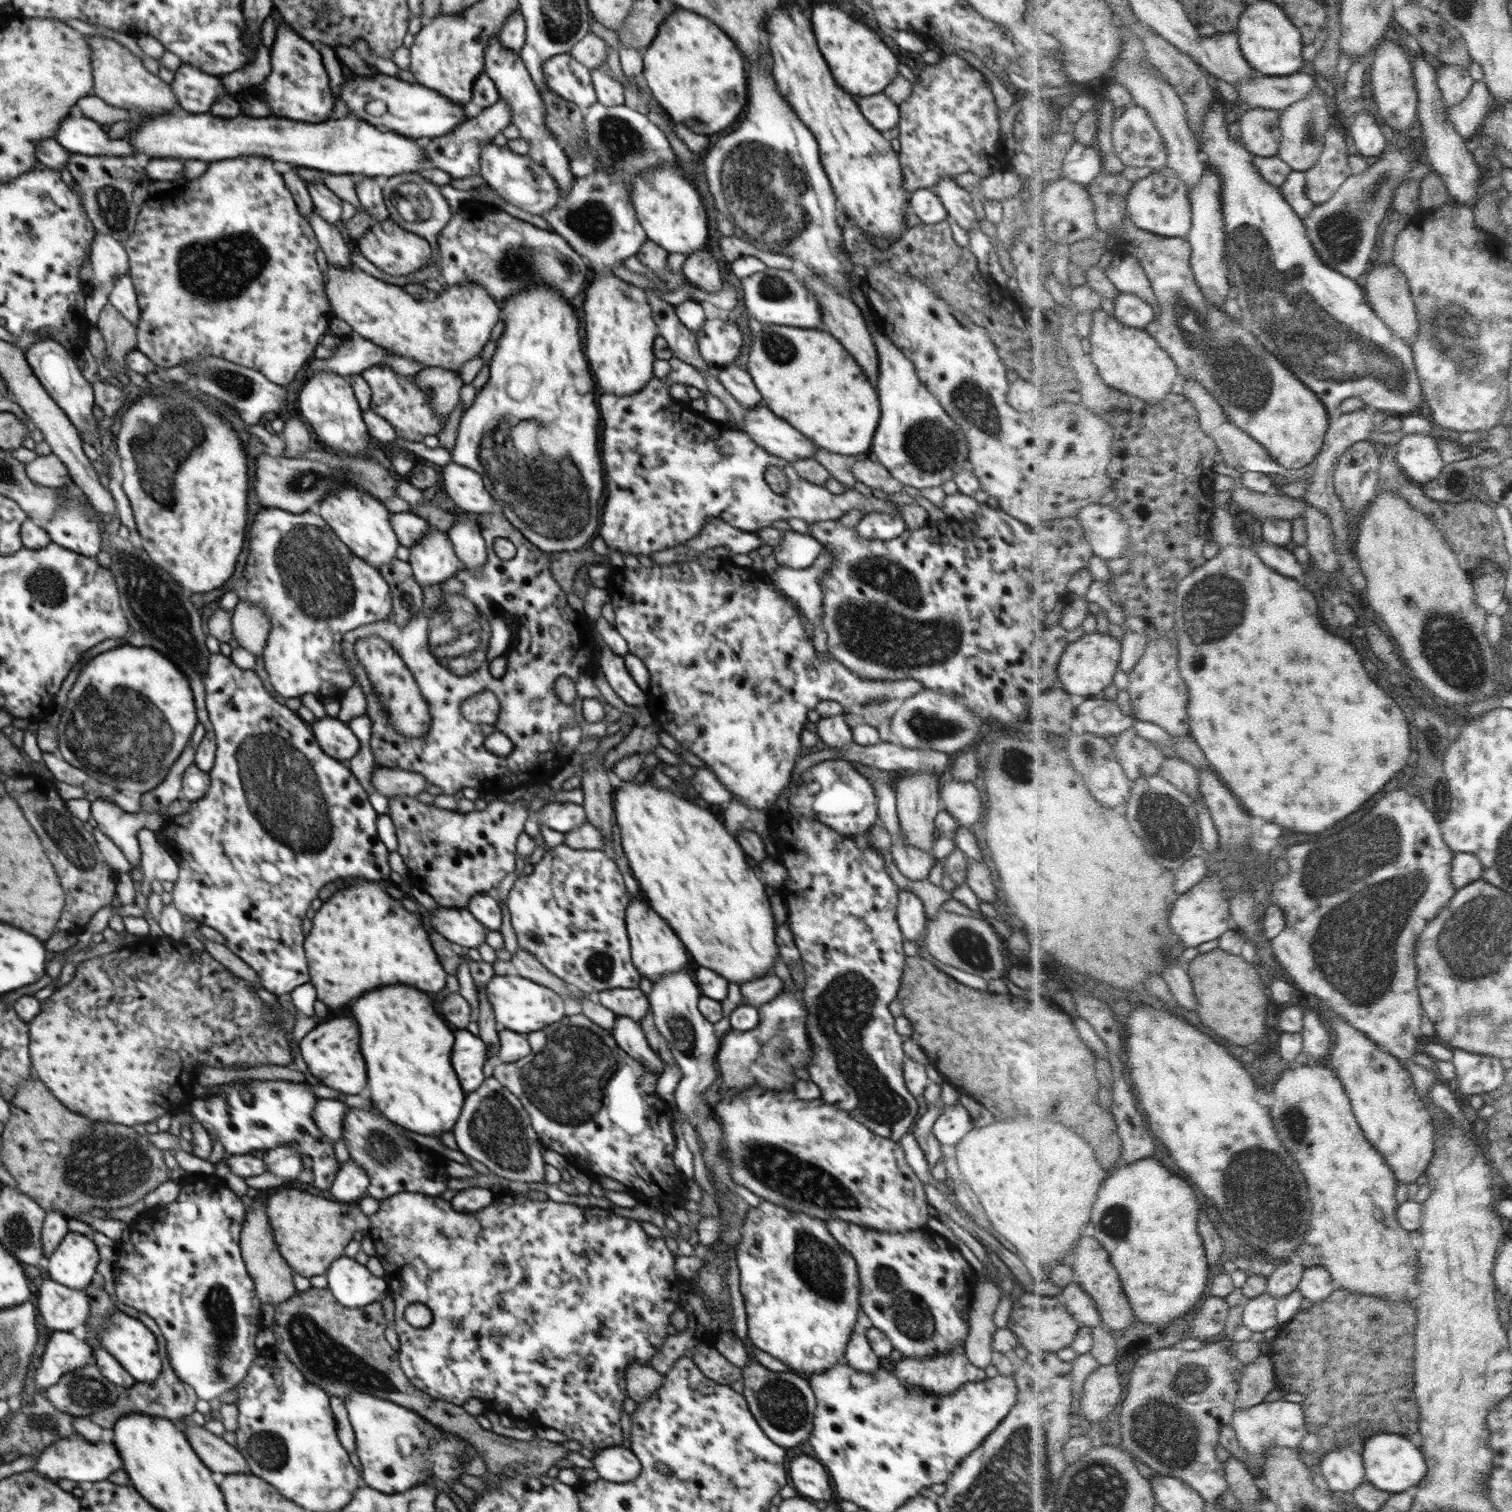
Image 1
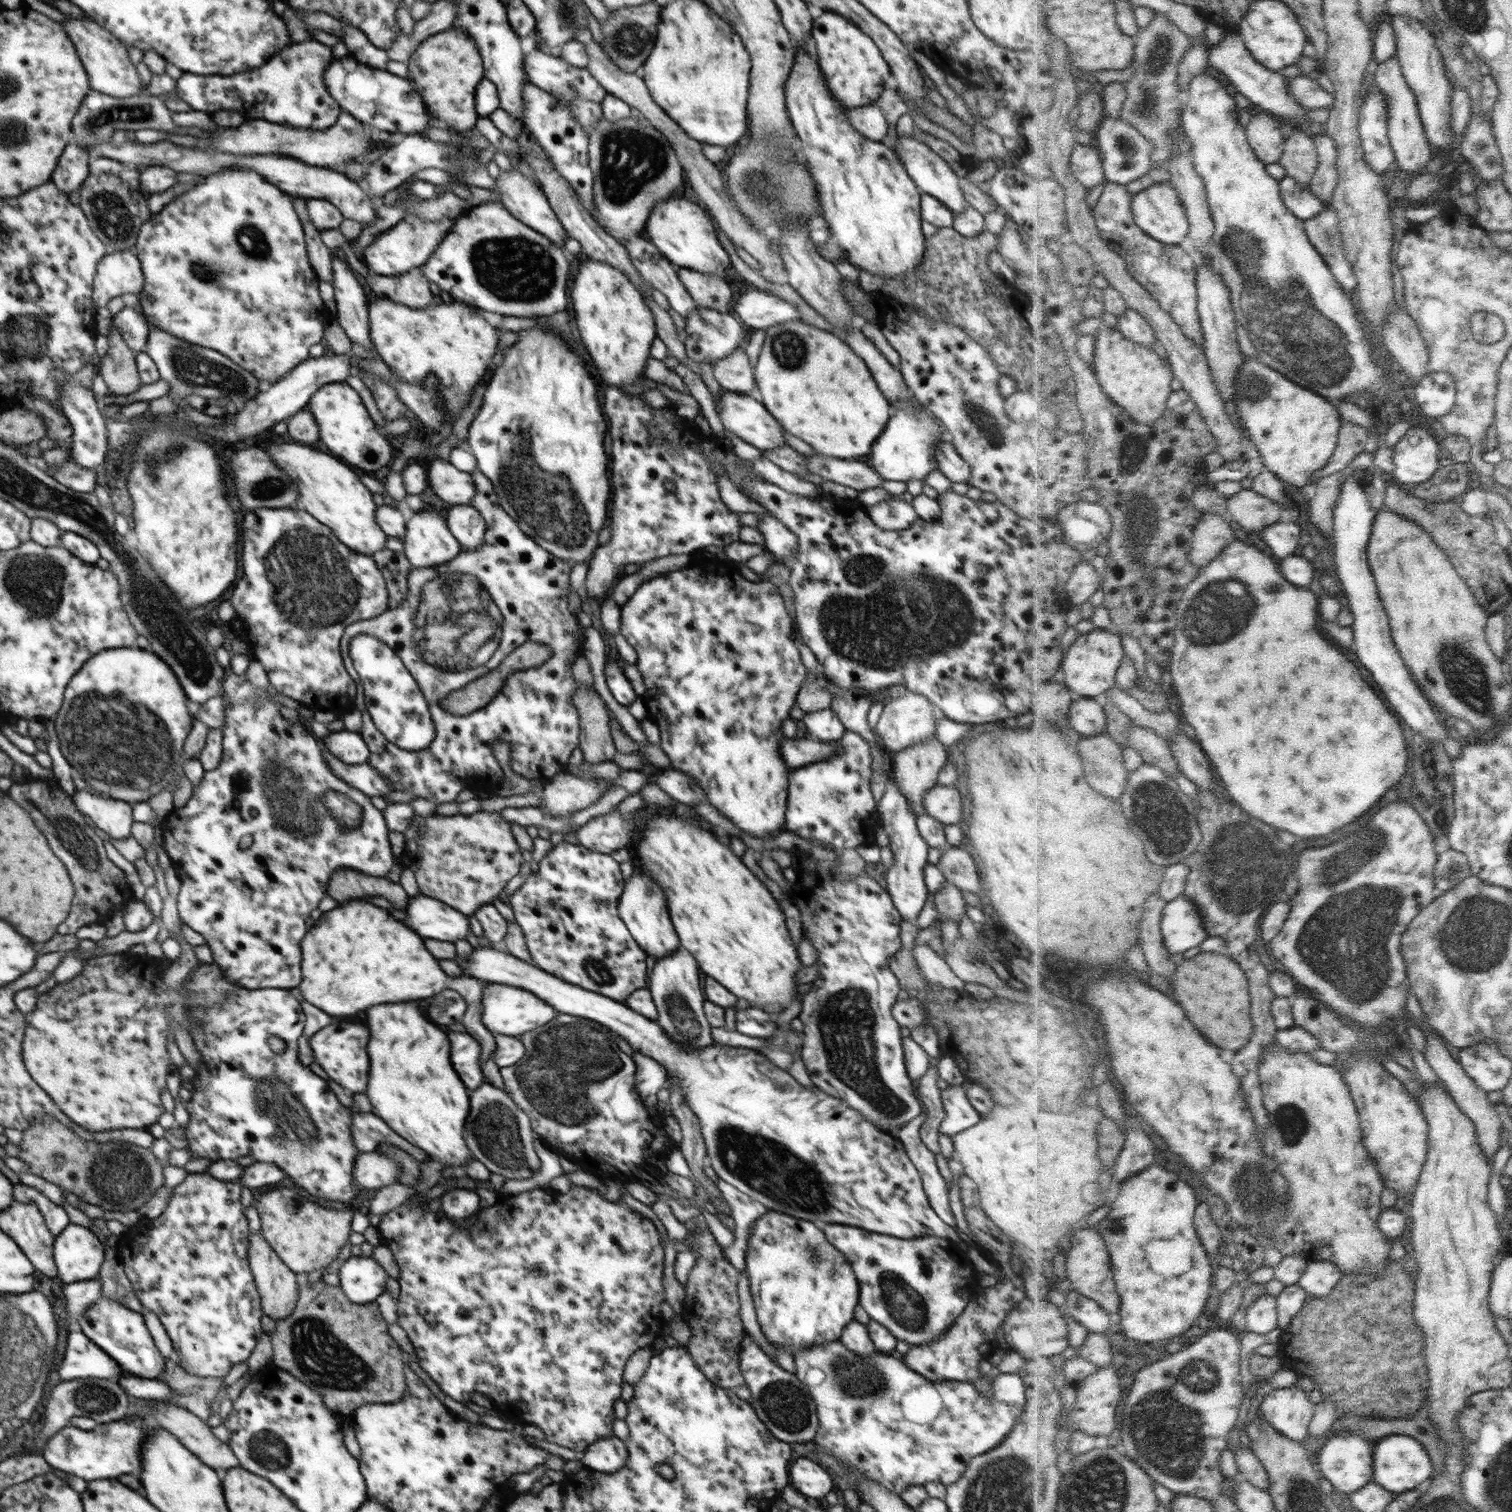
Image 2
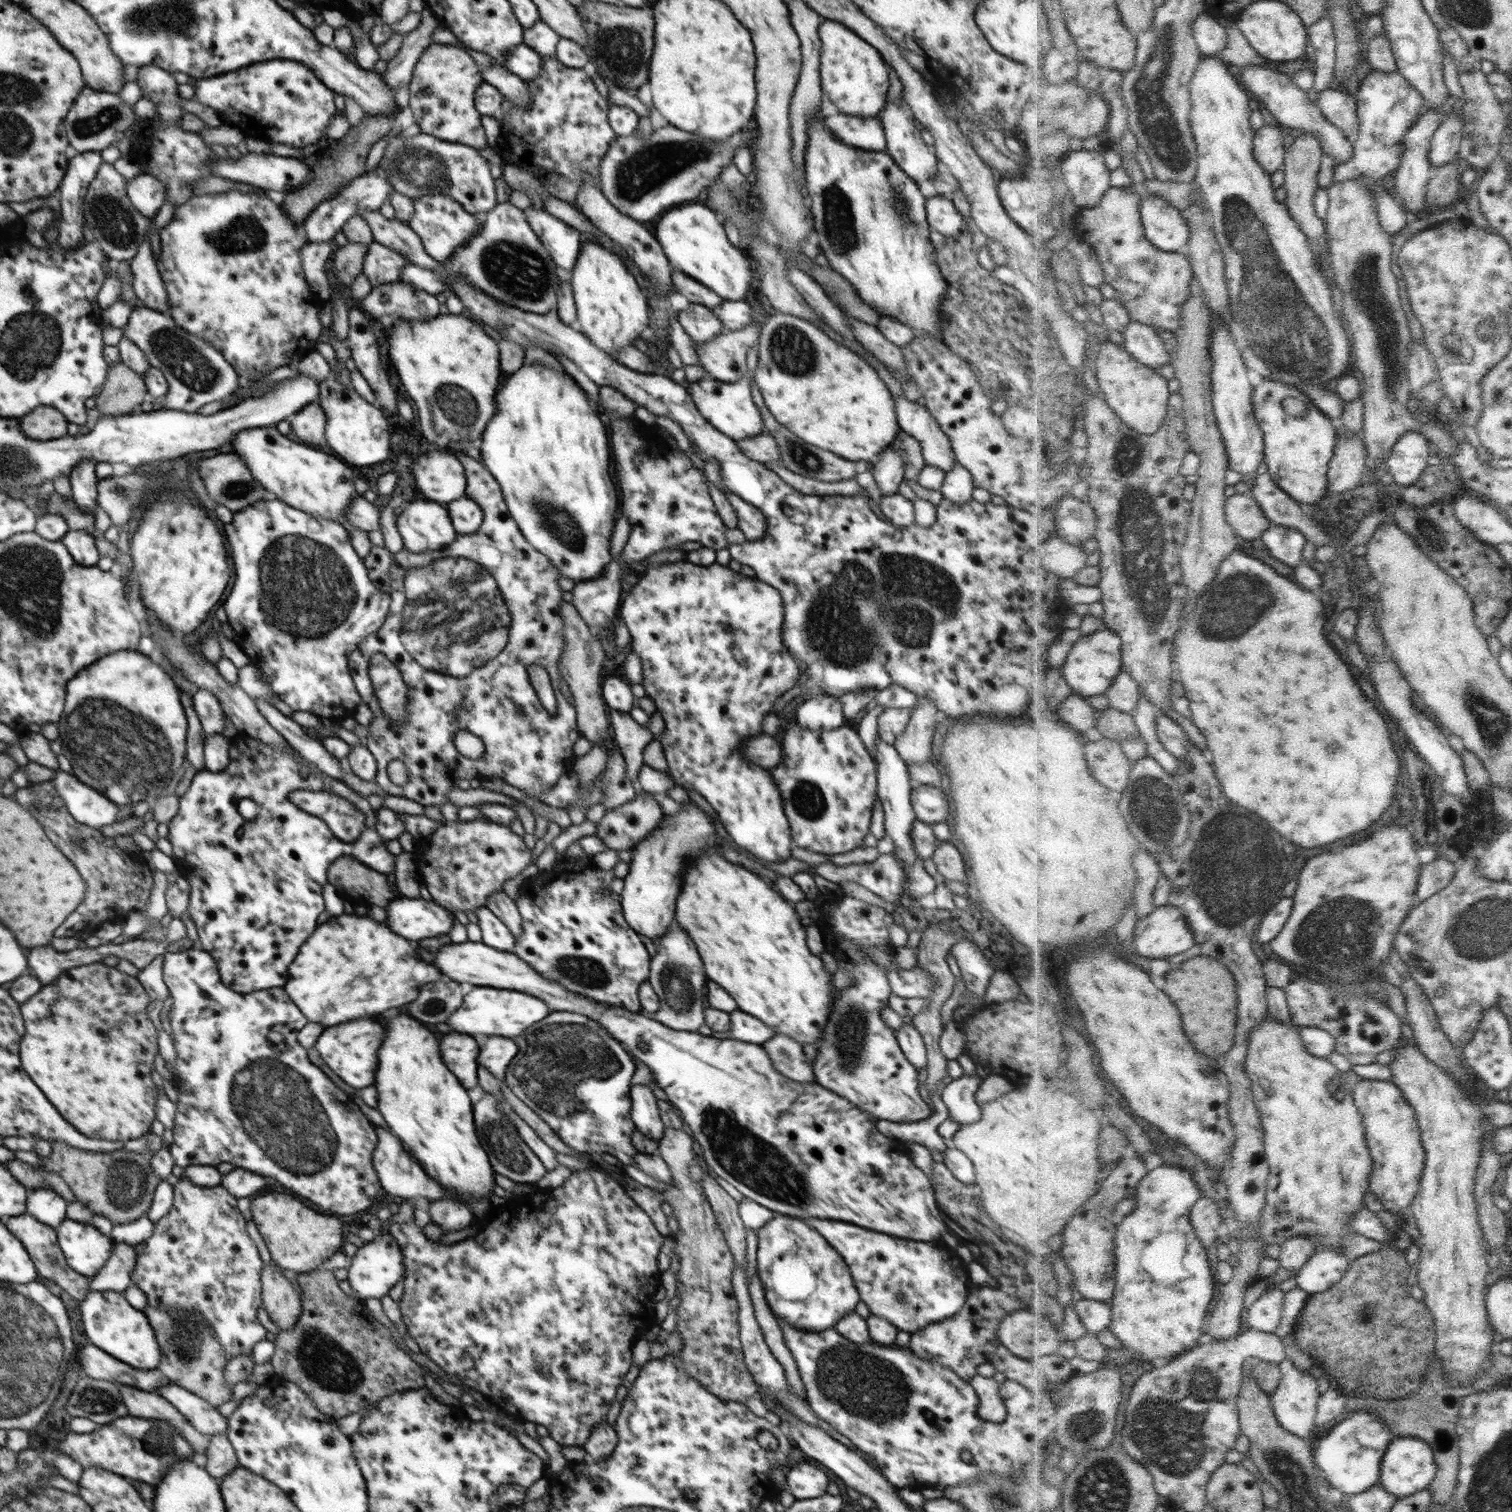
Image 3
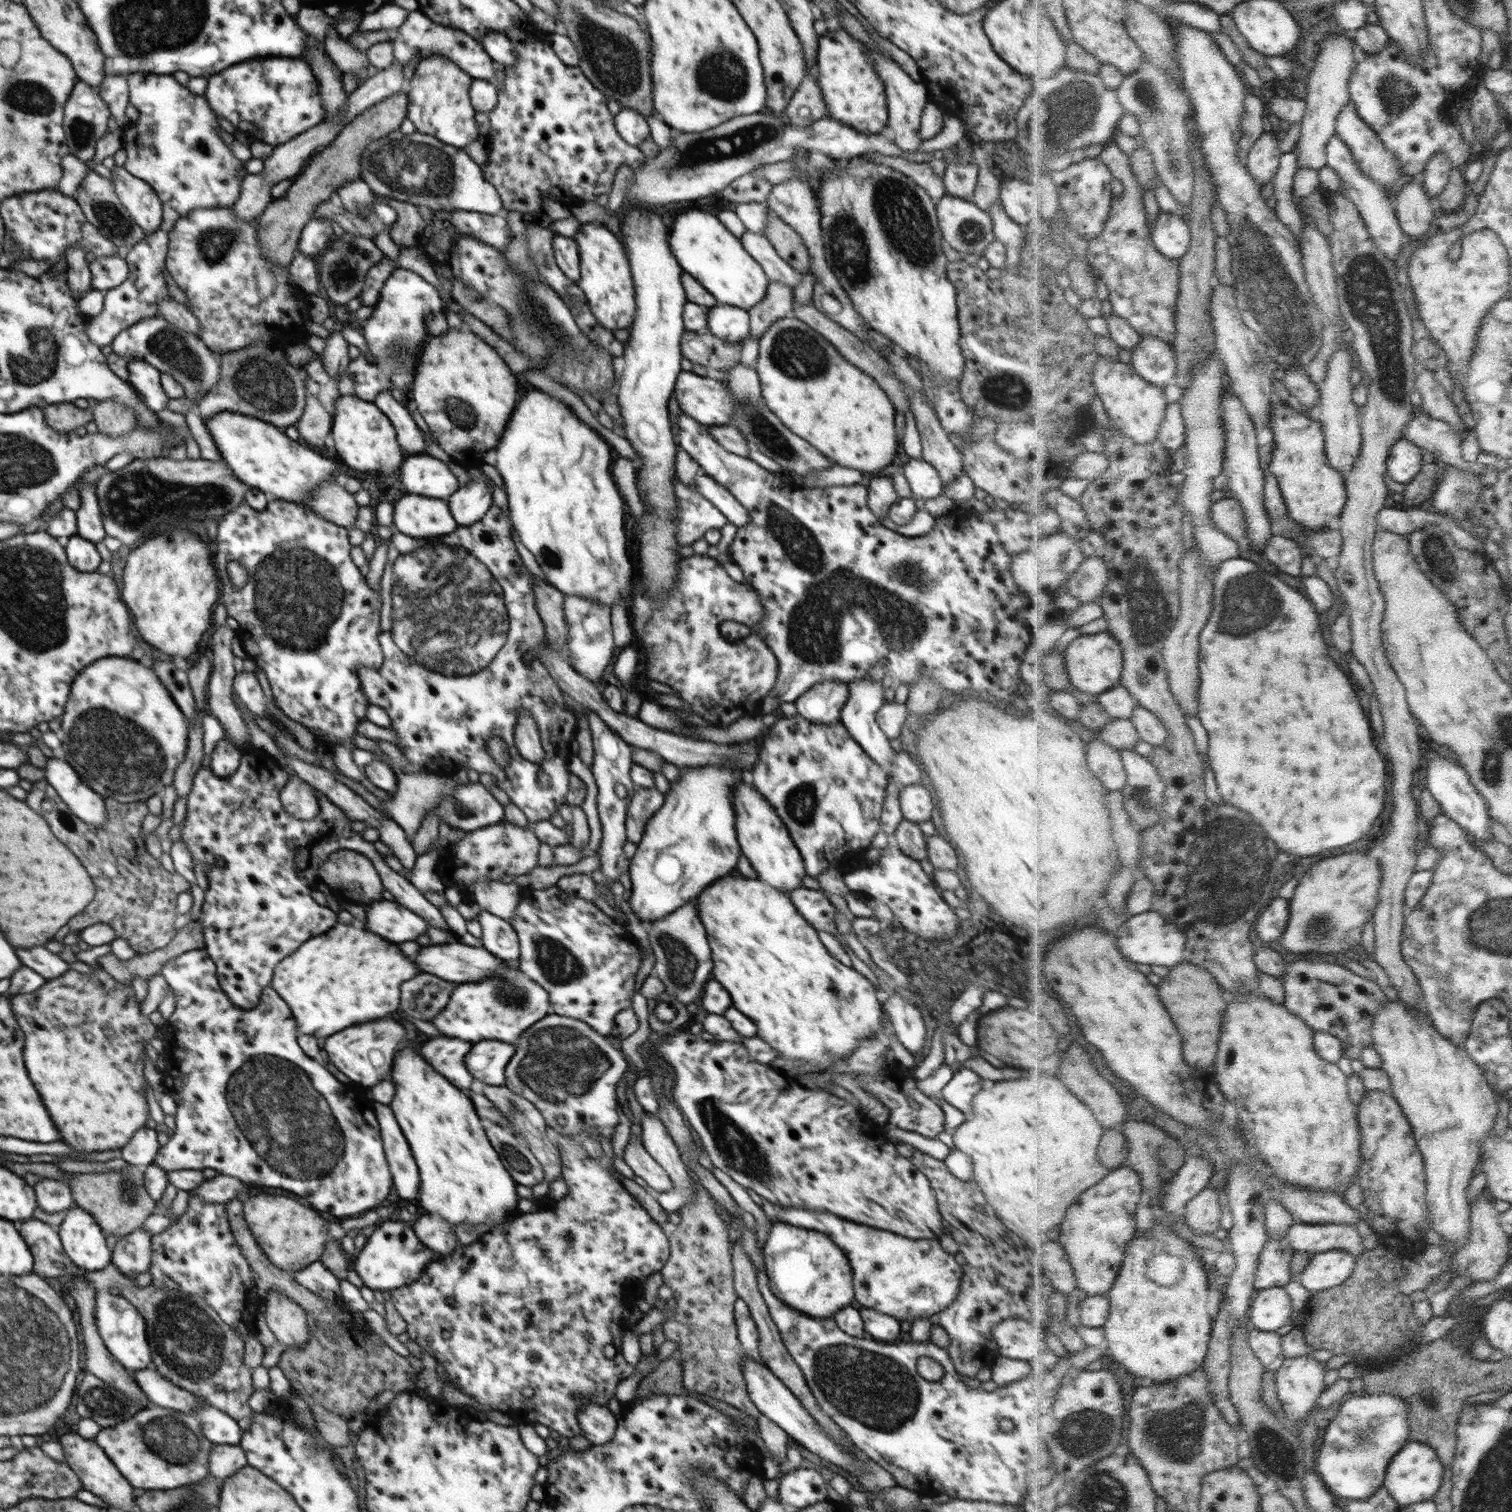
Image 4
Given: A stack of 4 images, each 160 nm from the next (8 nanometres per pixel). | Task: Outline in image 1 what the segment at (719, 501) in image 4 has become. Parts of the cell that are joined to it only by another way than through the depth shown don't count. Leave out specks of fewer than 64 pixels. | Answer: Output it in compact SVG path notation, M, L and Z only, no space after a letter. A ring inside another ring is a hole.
M790 528L781 531L779 546L773 547L777 563L797 571L812 566L821 552L821 544L814 537Z

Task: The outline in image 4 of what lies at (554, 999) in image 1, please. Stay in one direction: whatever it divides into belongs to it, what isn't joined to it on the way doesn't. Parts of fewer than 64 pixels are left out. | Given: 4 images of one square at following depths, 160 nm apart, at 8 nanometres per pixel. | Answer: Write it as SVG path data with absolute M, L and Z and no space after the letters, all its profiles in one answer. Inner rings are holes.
M506 963L508 965L499 970L500 974L496 974L496 978L486 978L484 982L458 984L450 995L450 1002L440 1010L432 1024L440 1032L444 1032L444 1036L450 1038L460 1038L466 1042L502 1040L512 1044L528 1026L552 1014L546 990L532 982L515 963Z

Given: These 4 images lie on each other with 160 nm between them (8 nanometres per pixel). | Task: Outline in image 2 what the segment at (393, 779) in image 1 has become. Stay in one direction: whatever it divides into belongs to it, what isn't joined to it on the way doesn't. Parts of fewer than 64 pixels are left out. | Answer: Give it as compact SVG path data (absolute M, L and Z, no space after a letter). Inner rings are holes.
M319 738L317 740L321 744L324 762L328 763L330 771L350 786L356 787L360 792L367 794L369 797L384 797L388 792L395 790L395 786L389 780L384 779L384 776L376 772L373 767L370 767L370 764L348 765L342 763L331 754L329 748Z

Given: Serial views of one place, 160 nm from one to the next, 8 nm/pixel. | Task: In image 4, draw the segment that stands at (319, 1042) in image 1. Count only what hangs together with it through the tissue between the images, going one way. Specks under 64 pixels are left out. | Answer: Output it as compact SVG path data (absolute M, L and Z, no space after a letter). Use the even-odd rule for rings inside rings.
M376 1020L360 1026L350 1026L348 1030L340 1030L338 1034L332 1034L332 1038L324 1042L324 1050L328 1052L330 1062L350 1080L354 1080L355 1087L372 1087L383 1081L384 1076L392 1070L394 1052L400 1046L400 1042L404 1042L404 1038L406 1038L406 1030L398 1022Z

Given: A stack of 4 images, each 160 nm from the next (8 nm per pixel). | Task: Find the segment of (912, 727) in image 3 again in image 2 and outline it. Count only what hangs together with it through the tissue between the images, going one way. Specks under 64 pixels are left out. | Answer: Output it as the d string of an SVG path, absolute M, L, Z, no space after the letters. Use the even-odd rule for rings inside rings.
M939 740L912 744L890 754L890 775L905 794L915 816L923 812L923 794L938 785L938 774L947 764L946 746Z

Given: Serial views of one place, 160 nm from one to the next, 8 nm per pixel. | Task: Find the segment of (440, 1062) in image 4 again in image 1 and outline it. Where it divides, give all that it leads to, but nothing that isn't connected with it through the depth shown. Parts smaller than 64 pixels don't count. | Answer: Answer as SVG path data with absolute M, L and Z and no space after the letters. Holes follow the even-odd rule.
M468 1029L454 1032L456 1042L452 1050L452 1066L458 1074L461 1087L466 1094L474 1092L485 1081L482 1068L486 1060L486 1045Z

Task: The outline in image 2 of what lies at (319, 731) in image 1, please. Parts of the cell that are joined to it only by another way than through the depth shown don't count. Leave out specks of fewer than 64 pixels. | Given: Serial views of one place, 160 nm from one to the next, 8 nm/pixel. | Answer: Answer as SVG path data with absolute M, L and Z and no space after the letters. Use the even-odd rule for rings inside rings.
M342 730L330 732L321 742L329 748L337 760L348 765L367 764L371 752L358 733Z

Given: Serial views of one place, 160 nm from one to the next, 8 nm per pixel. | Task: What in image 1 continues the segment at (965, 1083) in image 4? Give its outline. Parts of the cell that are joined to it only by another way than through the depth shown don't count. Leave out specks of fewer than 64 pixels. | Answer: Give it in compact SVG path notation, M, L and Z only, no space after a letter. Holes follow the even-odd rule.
M959 1102L945 1105L943 1113L933 1124L932 1132L943 1149L953 1150L955 1144L973 1129L975 1120Z

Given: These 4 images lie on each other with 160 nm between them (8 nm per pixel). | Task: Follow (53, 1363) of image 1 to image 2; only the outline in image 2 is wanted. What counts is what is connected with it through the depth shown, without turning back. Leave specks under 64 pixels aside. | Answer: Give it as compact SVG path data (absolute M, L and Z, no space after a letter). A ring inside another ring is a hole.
M78 1328L68 1333L66 1354L60 1365L60 1378L70 1381L81 1378L106 1378L117 1381L126 1372L105 1350L92 1342Z

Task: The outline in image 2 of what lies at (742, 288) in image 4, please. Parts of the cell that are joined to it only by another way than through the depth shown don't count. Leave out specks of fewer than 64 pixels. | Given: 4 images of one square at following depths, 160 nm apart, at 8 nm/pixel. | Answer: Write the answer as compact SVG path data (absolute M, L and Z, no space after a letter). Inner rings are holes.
M682 193L669 194L653 206L646 220L644 235L675 269L688 268L704 274L715 274L726 280L724 270L733 266L718 241L708 213L697 203L685 199Z

